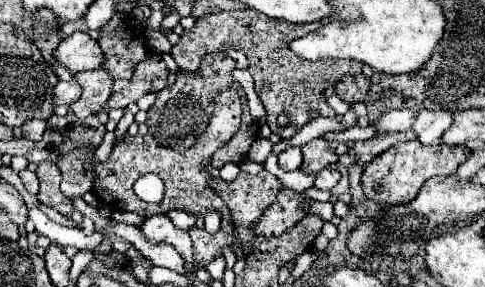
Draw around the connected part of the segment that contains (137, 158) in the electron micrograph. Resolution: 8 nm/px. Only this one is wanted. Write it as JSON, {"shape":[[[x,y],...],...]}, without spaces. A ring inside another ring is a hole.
{"shape":[[[224,90],[222,94],[218,94],[214,98],[214,114],[210,120],[208,130],[196,140],[196,144],[186,150],[186,152],[176,152],[174,148],[168,146],[160,146],[152,134],[136,134],[136,136],[124,136],[120,138],[108,160],[100,162],[94,158],[94,148],[86,150],[82,156],[86,160],[86,164],[90,164],[92,174],[94,174],[94,186],[92,192],[96,194],[96,198],[100,200],[100,204],[114,208],[114,210],[126,210],[126,212],[138,212],[142,216],[154,216],[154,214],[166,214],[170,210],[184,210],[188,214],[194,216],[204,216],[208,208],[214,208],[218,214],[228,214],[228,208],[224,204],[224,200],[210,188],[210,180],[212,174],[206,168],[212,154],[224,146],[236,132],[240,126],[240,116],[242,116],[242,106],[240,106],[240,96],[234,90]],[[146,172],[154,172],[160,174],[160,178],[166,184],[164,190],[164,200],[158,204],[148,204],[142,202],[134,190],[132,184],[144,176]]]}

